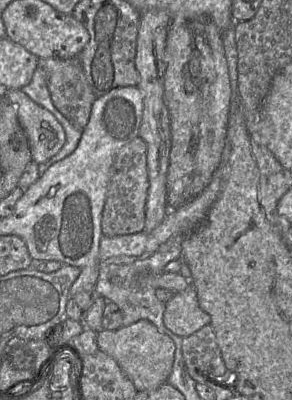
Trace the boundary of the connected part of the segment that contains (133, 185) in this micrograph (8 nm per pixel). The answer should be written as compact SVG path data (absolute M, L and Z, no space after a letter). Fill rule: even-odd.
M138 135L125 144L114 157L102 211L103 236L129 235L144 230L148 189L147 146Z

